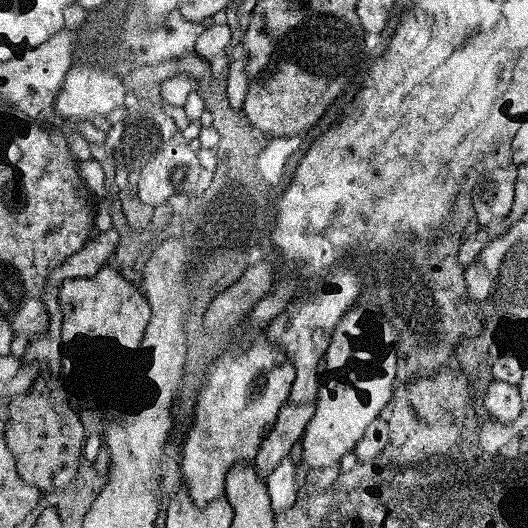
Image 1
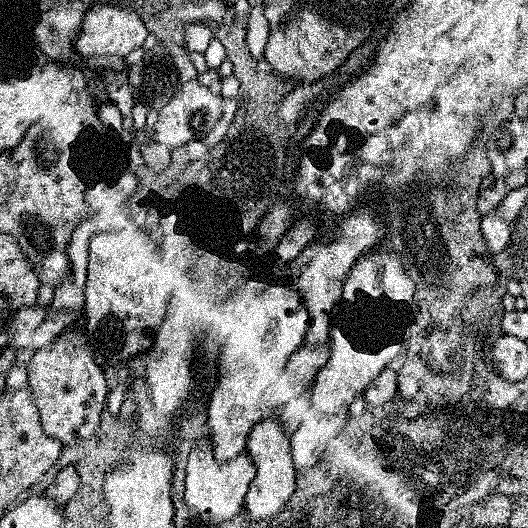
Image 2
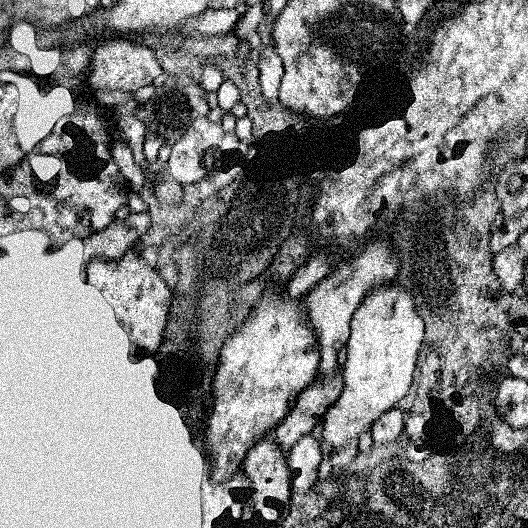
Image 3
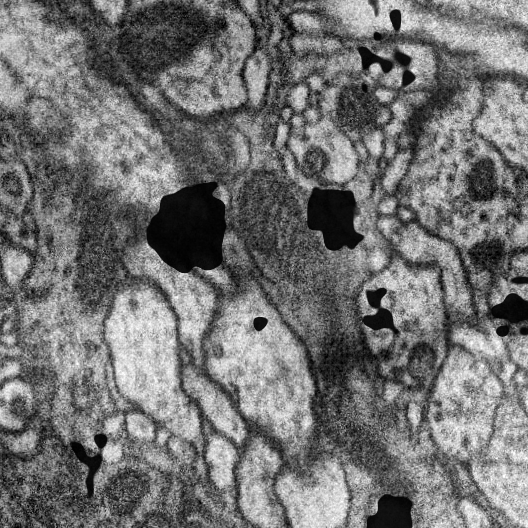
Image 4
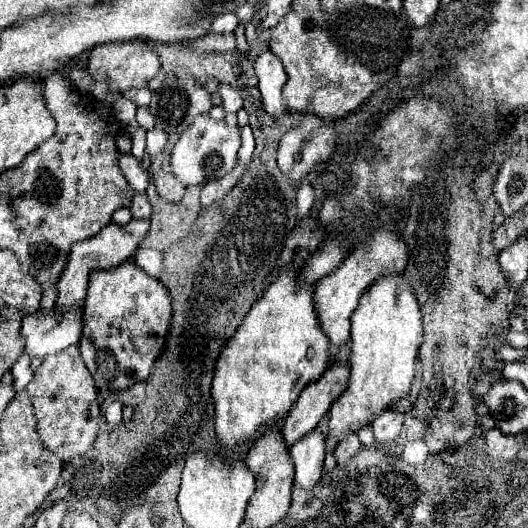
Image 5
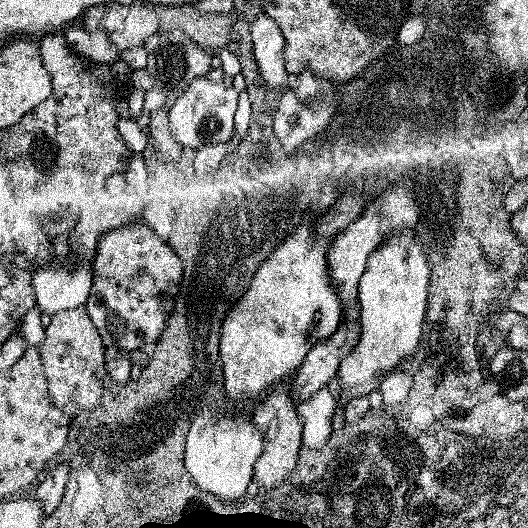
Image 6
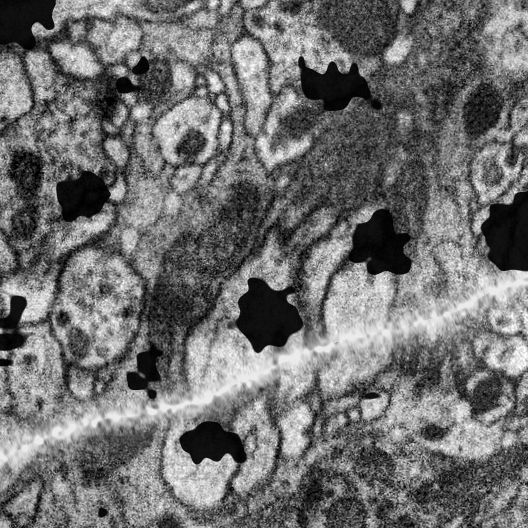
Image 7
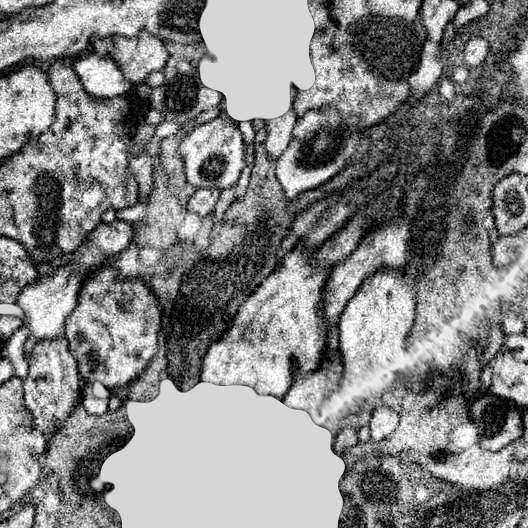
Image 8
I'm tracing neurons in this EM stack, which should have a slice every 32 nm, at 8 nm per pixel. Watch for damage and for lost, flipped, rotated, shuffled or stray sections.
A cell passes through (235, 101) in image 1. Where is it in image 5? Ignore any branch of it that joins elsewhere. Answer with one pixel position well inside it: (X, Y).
(272, 77)

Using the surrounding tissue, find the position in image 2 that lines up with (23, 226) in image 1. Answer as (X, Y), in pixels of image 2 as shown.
(52, 179)

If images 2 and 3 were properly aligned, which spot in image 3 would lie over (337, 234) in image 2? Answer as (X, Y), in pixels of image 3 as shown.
(347, 272)

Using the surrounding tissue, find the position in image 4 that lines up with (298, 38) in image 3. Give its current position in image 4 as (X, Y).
(229, 38)

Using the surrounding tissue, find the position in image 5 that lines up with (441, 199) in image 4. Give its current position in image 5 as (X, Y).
(86, 199)

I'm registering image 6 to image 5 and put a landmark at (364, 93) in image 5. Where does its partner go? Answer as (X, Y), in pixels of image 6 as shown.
(361, 57)

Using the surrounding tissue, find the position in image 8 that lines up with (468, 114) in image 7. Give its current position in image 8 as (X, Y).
(490, 143)

